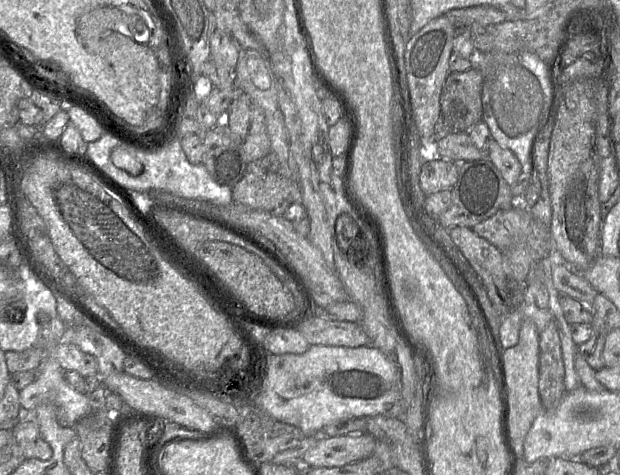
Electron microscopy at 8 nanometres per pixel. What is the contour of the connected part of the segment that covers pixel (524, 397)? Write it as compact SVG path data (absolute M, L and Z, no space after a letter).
M524 317L516 345L502 351L502 371L509 402L509 433L519 458L523 458L524 440L535 418L545 409L539 395L539 334L535 323Z

